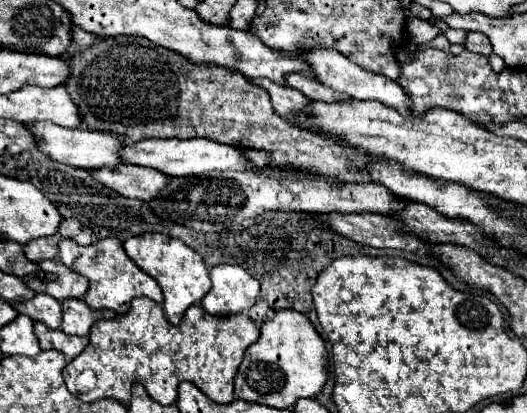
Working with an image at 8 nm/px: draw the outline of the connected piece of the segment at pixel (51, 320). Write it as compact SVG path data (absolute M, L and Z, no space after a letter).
M36 294L32 300L20 304L22 314L30 316L32 320L44 322L48 328L56 330L62 322L62 308L60 302L48 294Z

